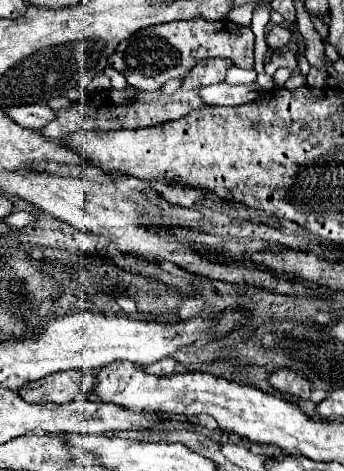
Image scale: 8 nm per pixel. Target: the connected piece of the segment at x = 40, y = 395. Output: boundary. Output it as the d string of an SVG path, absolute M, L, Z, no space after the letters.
M64 370L58 374L50 374L36 382L28 382L18 390L20 398L30 404L66 404L74 400L82 390L90 386L90 376L80 370Z

